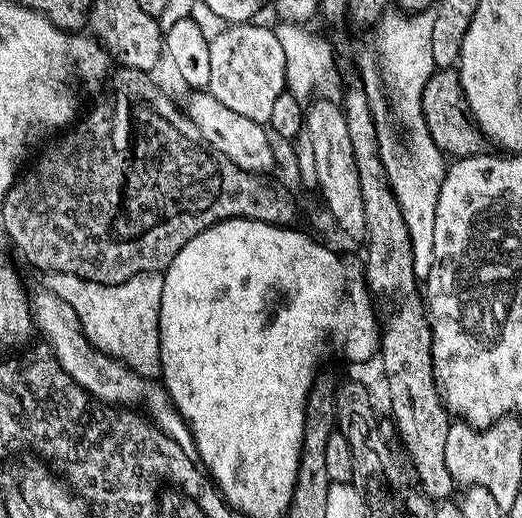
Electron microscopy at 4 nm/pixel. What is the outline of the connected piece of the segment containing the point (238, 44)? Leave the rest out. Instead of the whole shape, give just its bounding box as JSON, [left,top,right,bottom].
[207,22,286,125]

